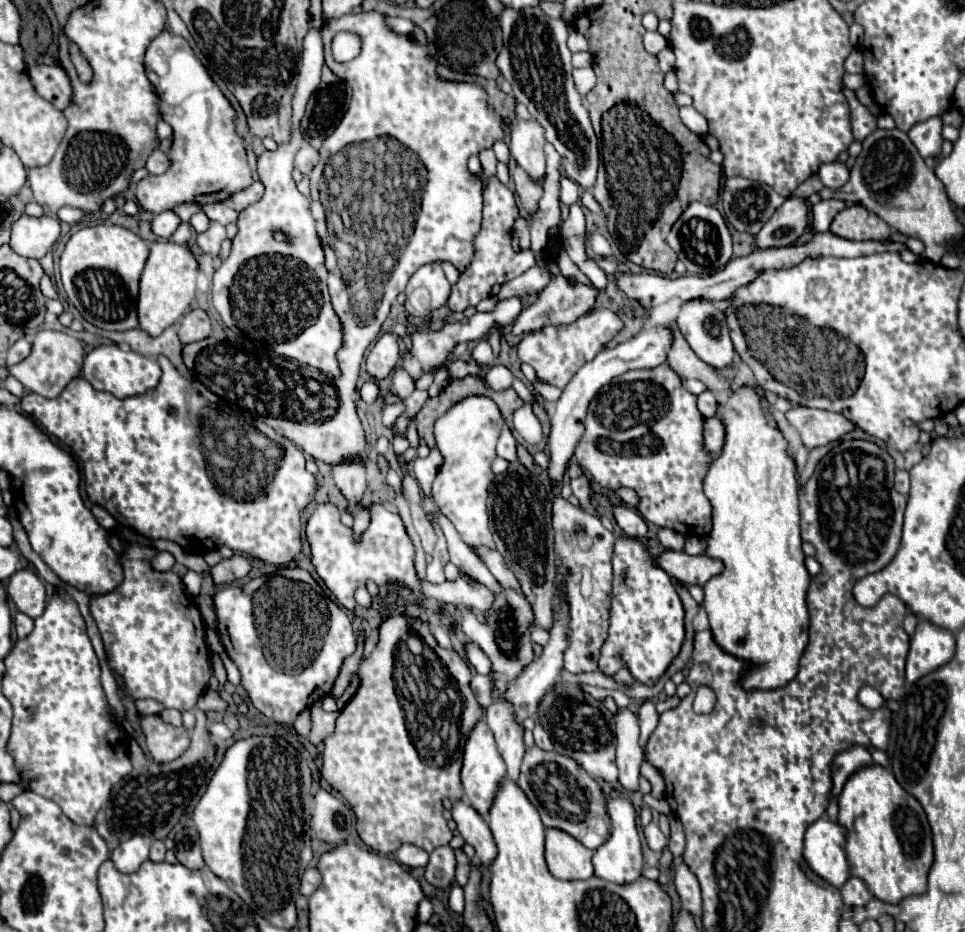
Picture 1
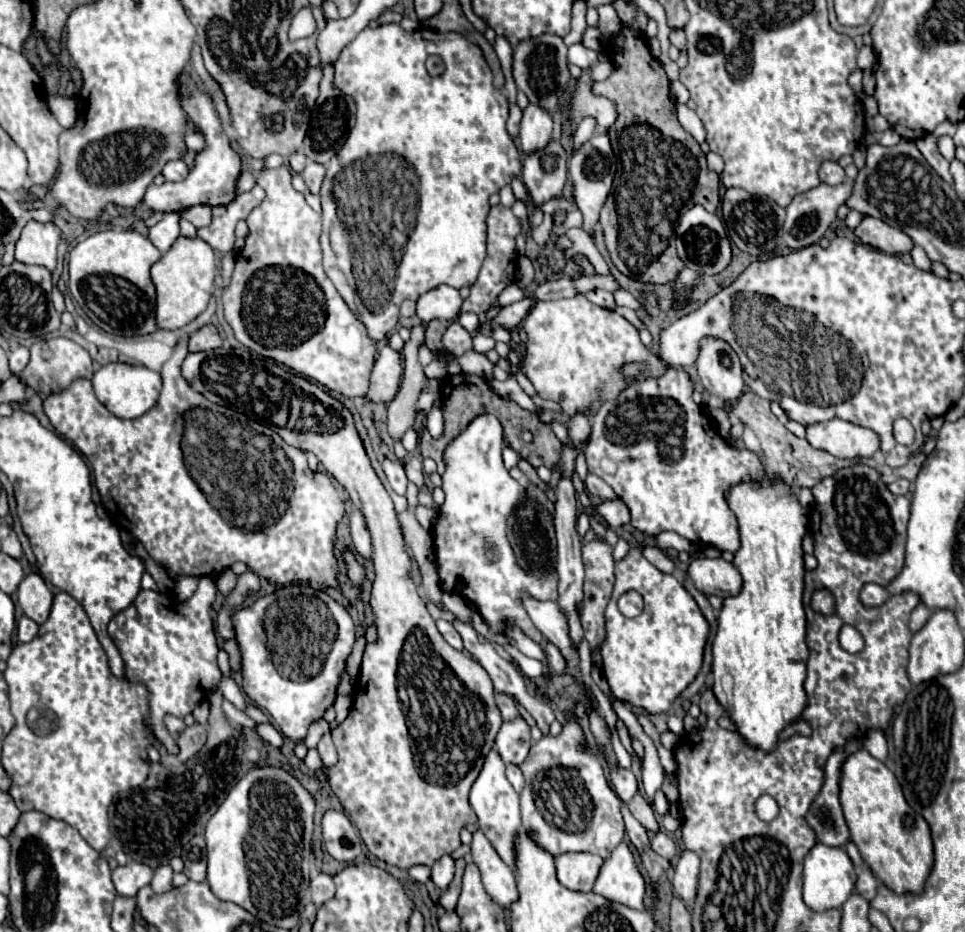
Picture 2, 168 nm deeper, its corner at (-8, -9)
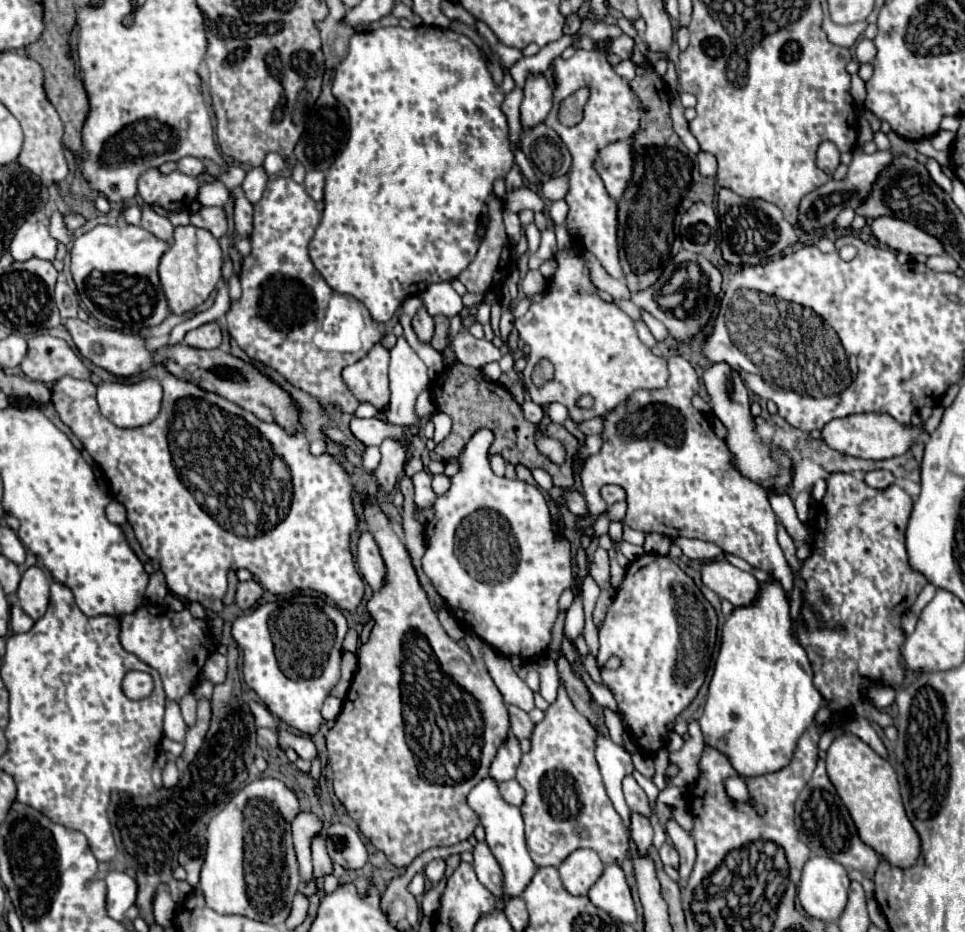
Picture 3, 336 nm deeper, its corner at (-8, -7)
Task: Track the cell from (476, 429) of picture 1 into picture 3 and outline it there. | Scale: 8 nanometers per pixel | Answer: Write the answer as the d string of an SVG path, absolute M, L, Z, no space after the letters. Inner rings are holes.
M479 429L463 447L459 473L451 477L449 491L437 497L435 517L425 525L427 551L423 555L423 571L449 605L449 611L461 623L467 623L465 627L471 627L485 643L509 659L519 657L531 661L547 649L551 627L557 619L559 595L575 583L573 553L571 543L553 531L549 507L541 491L525 481L509 481L493 473L489 463L491 443L491 429Z

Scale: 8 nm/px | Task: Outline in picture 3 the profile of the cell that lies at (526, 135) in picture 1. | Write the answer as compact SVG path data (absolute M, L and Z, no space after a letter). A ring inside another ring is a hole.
M531 73L525 81L525 99L521 103L523 129L543 123L553 107L553 91L541 73Z

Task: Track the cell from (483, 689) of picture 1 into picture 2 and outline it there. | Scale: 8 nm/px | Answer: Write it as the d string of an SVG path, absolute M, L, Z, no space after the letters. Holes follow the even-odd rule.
M497 693L497 705L503 715L503 721L513 721L515 717L519 717L519 709L511 697L503 697L503 693Z

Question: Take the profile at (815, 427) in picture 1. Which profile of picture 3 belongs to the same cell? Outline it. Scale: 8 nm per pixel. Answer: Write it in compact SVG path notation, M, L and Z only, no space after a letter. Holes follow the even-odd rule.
M863 413L863 415L849 415L843 419L833 419L821 429L821 437L835 451L843 451L845 455L859 457L859 459L879 461L879 459L891 459L891 457L903 455L913 445L913 441L921 435L921 431L923 427L913 427L913 425L903 427L889 415Z

